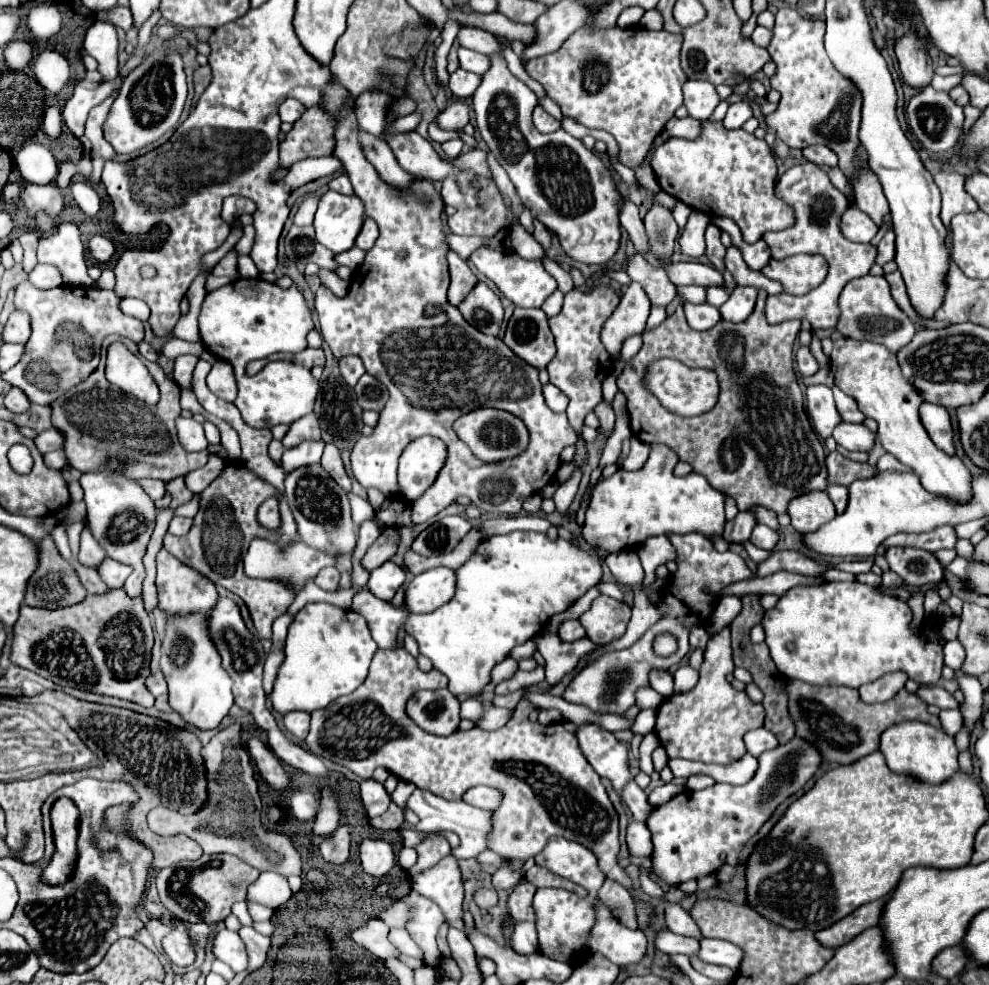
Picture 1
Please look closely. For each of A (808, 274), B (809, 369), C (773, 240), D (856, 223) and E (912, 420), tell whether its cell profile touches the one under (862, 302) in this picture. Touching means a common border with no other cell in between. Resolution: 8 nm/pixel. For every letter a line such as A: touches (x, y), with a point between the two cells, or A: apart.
A: apart
B: apart
C: touches (840, 295)
D: apart
E: touches (868, 340)

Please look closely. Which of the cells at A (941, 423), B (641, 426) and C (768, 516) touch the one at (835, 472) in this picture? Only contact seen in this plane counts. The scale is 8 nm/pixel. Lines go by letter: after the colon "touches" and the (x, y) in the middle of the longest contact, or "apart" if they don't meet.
A: apart
B: touches (826, 469)
C: apart

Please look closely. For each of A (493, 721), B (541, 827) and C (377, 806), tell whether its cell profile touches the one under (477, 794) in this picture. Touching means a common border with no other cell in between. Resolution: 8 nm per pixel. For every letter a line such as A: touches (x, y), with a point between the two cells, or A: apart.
A: apart
B: touches (487, 786)
C: apart

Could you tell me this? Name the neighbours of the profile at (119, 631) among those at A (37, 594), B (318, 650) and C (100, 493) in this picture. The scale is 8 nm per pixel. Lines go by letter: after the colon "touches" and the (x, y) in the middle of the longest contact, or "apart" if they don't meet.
A: touches (55, 608)
B: apart
C: touches (129, 594)

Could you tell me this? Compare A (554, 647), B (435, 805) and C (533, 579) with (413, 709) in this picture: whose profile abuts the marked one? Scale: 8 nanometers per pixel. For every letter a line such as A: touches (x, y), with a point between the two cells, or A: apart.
A: apart
B: apart
C: touches (453, 694)

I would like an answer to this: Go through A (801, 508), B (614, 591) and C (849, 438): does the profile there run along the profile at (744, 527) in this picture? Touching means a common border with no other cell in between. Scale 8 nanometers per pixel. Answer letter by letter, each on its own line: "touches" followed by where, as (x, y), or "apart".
A: apart
B: apart
C: apart

